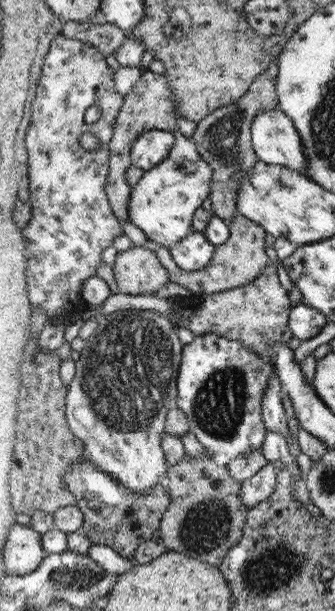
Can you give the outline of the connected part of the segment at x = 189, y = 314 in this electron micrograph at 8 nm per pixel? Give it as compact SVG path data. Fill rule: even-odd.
M268 266L263 269L259 276L251 283L228 289L224 292L213 294L198 294L187 297L173 297L176 304L176 311L182 315L181 320L173 320L177 325L182 325L191 330L197 337L204 334L219 334L227 339L241 342L241 345L247 345L249 350L255 354L264 355L265 359L274 362L276 351L272 348L273 342L289 343L293 337L291 327L288 325L291 315L291 305L289 304L289 292L281 286L279 282L277 267Z

